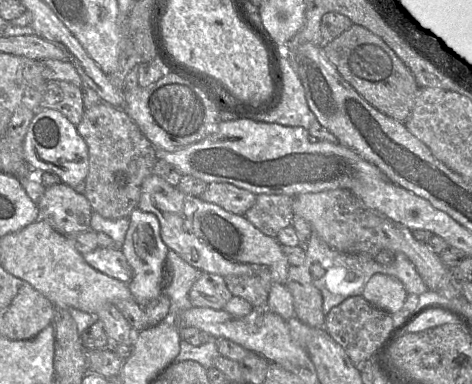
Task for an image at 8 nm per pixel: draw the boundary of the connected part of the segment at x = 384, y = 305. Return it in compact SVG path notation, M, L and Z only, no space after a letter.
M378 273L369 279L361 295L373 306L393 315L402 308L408 293L398 278Z

